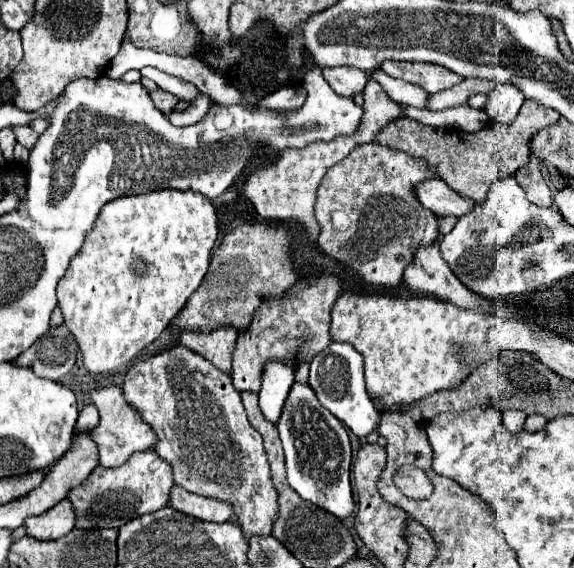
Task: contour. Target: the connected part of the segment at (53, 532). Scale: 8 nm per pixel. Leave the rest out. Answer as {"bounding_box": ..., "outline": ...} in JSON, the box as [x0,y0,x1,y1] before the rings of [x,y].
{"bounding_box":[24,499,74,541],"outline":[[[64,499],[58,505],[54,505],[52,509],[48,509],[42,515],[36,517],[28,517],[24,521],[26,527],[26,535],[40,539],[40,541],[52,541],[52,539],[60,539],[64,535],[68,535],[74,529],[74,509],[72,505]]]}

